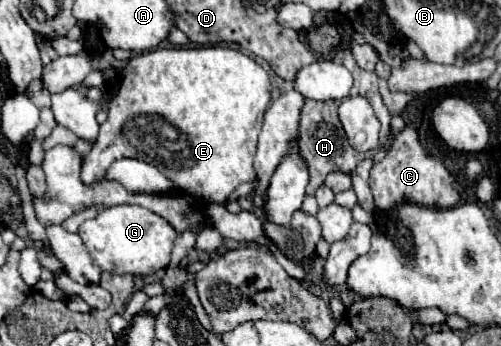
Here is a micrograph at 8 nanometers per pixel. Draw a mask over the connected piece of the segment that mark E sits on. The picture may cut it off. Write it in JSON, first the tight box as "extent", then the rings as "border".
{"extent":[80,47,270,203],"border":[[[158,47],[136,55],[124,69],[122,85],[111,99],[108,119],[100,125],[100,135],[82,163],[80,179],[90,185],[104,177],[112,161],[132,157],[154,165],[176,189],[206,201],[224,203],[240,185],[254,181],[254,155],[262,129],[264,111],[270,103],[270,77],[254,59],[230,47]]]}

